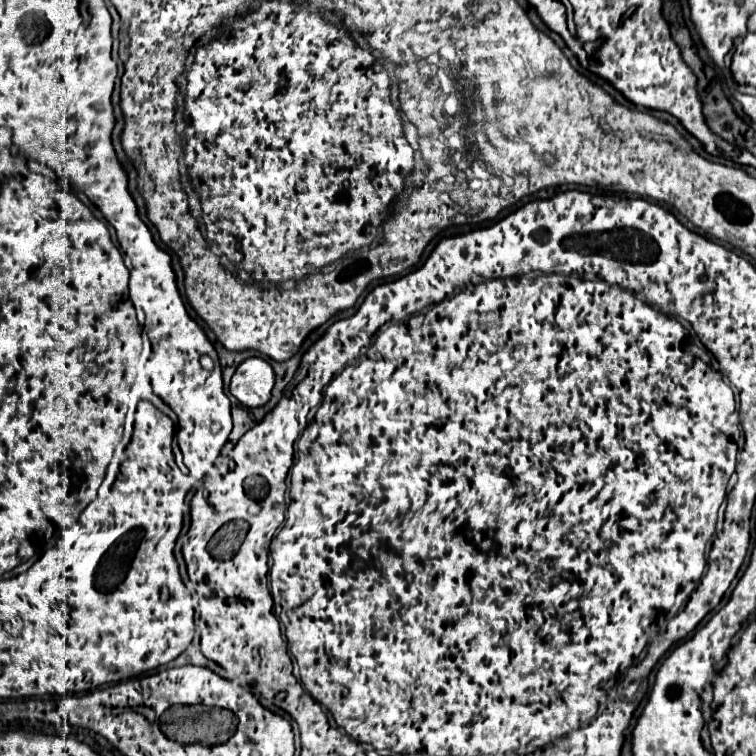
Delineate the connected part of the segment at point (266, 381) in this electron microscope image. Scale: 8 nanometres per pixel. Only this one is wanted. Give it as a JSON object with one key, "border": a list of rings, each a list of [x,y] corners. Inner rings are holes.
{"border":[[[248,358],[244,360],[230,384],[230,392],[246,406],[258,408],[270,400],[270,392],[274,388],[274,370],[262,358]]]}

